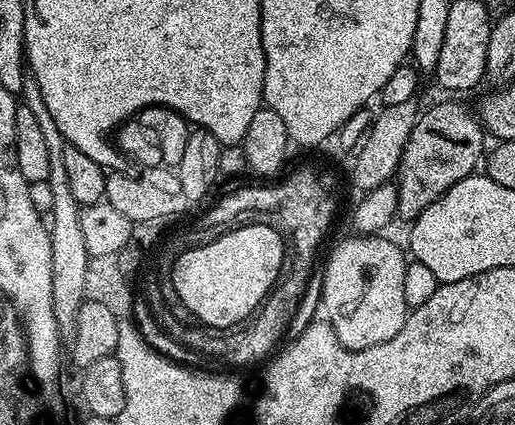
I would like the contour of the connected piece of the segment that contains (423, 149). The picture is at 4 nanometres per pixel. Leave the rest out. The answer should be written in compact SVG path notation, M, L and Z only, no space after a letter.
M437 104L434 108L426 107L403 150L400 169L395 177L397 216L416 218L423 210L427 210L427 206L431 206L431 202L451 190L455 182L474 175L487 148L485 140L487 136L480 119L474 113L472 116L463 105Z

